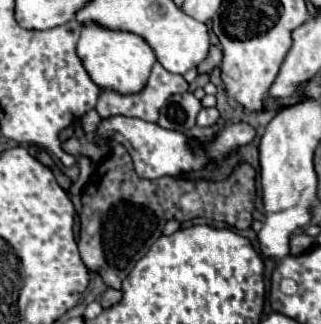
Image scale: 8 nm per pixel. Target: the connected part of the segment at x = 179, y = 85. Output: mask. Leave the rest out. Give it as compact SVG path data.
M154 64L146 86L138 94L120 94L114 90L102 90L96 112L102 120L110 116L134 116L146 122L156 122L162 104L176 92L186 92L188 82L182 76L170 74L162 64Z

